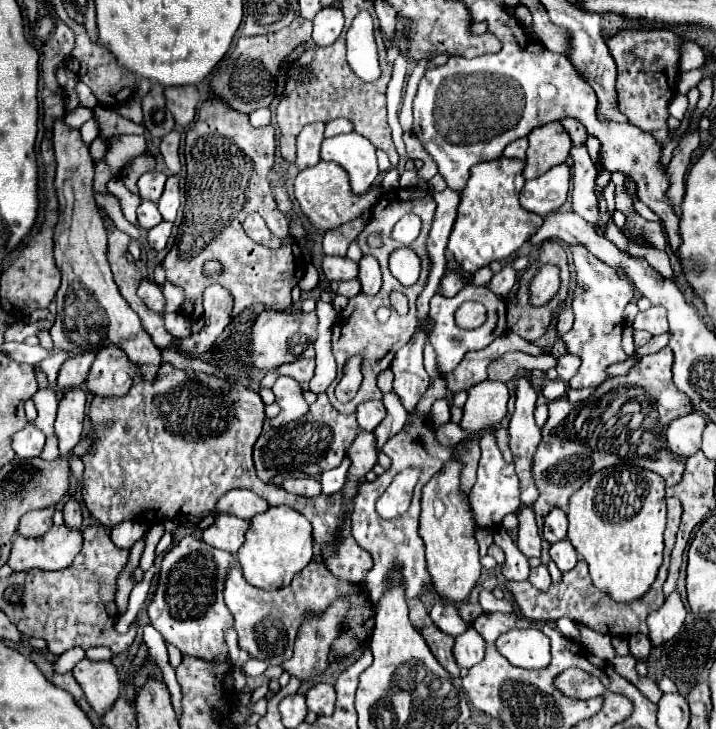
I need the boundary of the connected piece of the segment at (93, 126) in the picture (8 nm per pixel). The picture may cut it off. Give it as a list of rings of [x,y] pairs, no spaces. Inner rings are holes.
[[[93,117],[80,128],[81,137],[87,146],[90,146],[91,142],[98,136],[99,129],[97,125],[97,120]]]

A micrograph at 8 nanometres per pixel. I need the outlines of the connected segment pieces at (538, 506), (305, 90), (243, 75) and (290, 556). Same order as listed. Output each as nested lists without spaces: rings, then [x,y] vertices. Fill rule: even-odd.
[[[665,346],[657,354],[643,356],[629,374],[615,376],[601,384],[589,396],[589,400],[571,404],[567,398],[559,398],[549,402],[549,420],[543,426],[543,444],[539,446],[533,464],[533,476],[541,492],[539,500],[535,502],[535,514],[539,518],[545,518],[553,508],[567,510],[567,500],[571,494],[603,468],[635,464],[663,476],[667,486],[681,480],[685,458],[667,448],[665,432],[671,420],[691,414],[693,408],[687,396],[675,388],[671,380],[671,364],[673,352],[669,346]],[[629,398],[637,398],[637,414],[621,414],[621,406]]]
[[[341,44],[331,46],[313,46],[307,52],[307,58],[297,58],[285,62],[287,76],[285,88],[277,106],[277,124],[281,128],[279,150],[287,164],[295,162],[295,140],[303,126],[311,122],[329,122],[335,118],[349,118],[355,124],[355,132],[369,138],[375,148],[381,148],[389,154],[391,166],[399,162],[399,154],[391,142],[391,128],[387,122],[385,106],[385,88],[391,80],[391,74],[383,74],[377,82],[363,82],[347,64]]]
[[[297,14],[295,20],[279,32],[249,36],[249,38],[241,36],[235,48],[217,64],[211,80],[211,92],[223,98],[231,108],[245,114],[269,106],[275,96],[275,74],[279,64],[293,52],[295,46],[307,42],[311,38],[311,32],[313,32],[313,22]]]
[[[271,506],[267,512],[251,518],[251,526],[245,534],[245,544],[239,548],[237,556],[249,584],[263,590],[285,588],[291,584],[293,576],[299,574],[313,558],[311,524],[293,508]]]

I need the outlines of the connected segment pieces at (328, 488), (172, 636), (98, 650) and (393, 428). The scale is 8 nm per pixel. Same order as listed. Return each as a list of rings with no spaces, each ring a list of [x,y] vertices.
[[[345,456],[343,462],[341,462],[341,466],[323,472],[323,474],[321,474],[321,486],[323,486],[323,492],[327,492],[327,494],[335,494],[339,488],[343,488],[345,480],[347,480],[347,470],[349,470],[349,466],[351,466],[351,460],[349,460],[349,456]]]
[[[185,536],[165,554],[159,586],[147,610],[151,624],[163,634],[165,642],[177,646],[183,656],[195,656],[211,662],[227,660],[225,630],[233,626],[233,616],[223,602],[223,588],[227,572],[233,566],[237,566],[233,554],[203,544],[203,540],[193,536]]]
[[[93,647],[85,651],[86,658],[93,661],[110,661],[113,657],[113,653],[107,647]]]
[[[393,392],[385,394],[383,396],[383,402],[385,402],[385,408],[387,408],[387,416],[385,420],[375,428],[375,438],[377,438],[377,450],[383,448],[383,444],[395,436],[407,422],[407,410],[399,404],[399,398],[393,396]]]

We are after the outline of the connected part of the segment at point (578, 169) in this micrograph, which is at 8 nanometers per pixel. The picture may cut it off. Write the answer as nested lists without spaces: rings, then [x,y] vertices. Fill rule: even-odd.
[[[573,146],[571,156],[573,156],[573,211],[583,217],[589,224],[595,226],[600,218],[597,196],[594,192],[597,170],[595,170],[585,146]]]

